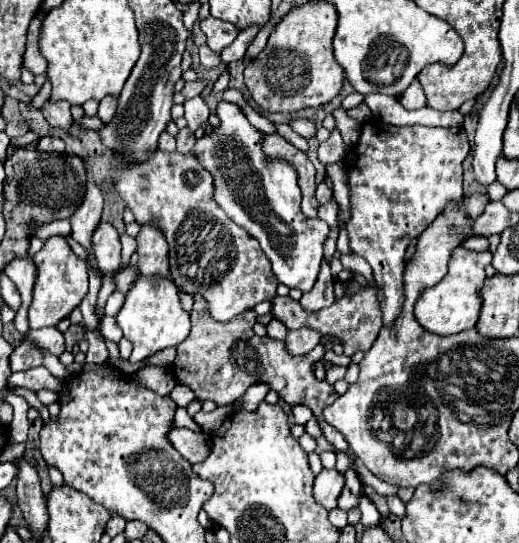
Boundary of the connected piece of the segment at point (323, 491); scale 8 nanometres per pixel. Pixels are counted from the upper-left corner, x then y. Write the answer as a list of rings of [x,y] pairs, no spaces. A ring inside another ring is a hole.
[[[322,468],[322,472],[314,478],[312,496],[326,510],[332,510],[338,506],[338,496],[342,488],[344,488],[344,476],[336,468],[330,468],[330,470]]]

